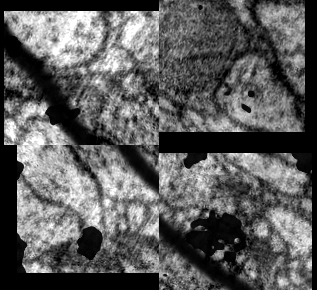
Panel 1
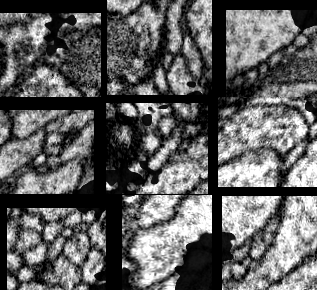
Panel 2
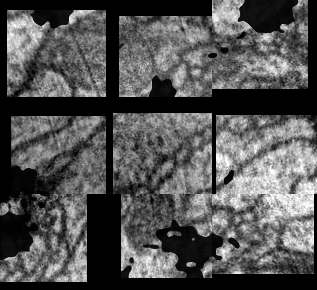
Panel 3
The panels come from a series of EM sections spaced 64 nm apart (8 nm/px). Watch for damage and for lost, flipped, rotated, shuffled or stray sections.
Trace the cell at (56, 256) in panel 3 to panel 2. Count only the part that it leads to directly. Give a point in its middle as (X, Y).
(95, 265)

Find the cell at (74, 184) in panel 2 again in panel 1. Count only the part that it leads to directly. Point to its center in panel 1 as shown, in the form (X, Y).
(299, 234)

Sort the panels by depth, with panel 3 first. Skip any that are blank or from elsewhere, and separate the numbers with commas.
3, 1, 2

